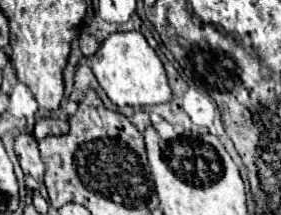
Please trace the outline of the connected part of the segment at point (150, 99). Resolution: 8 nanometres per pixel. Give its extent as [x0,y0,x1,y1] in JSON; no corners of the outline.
[90,31,170,107]

